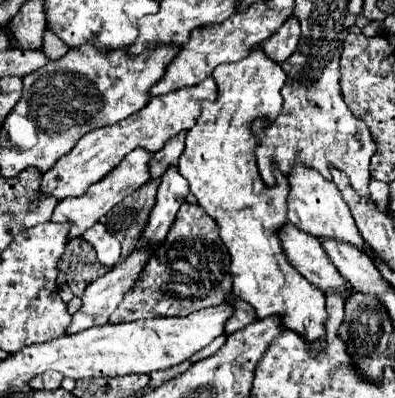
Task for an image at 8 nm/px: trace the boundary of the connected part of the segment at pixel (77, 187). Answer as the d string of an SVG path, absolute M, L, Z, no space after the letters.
M207 77L199 85L185 87L185 89L161 95L161 97L153 97L135 115L129 115L127 119L123 119L115 125L101 127L101 129L95 129L95 131L83 135L83 139L79 139L79 143L73 147L71 153L67 153L63 159L59 159L59 163L51 171L43 173L39 191L43 195L55 197L57 201L61 201L65 197L83 195L89 189L89 185L101 181L111 169L115 169L129 151L141 147L145 151L157 153L179 131L191 129L195 125L197 117L201 115L201 103L205 99L215 101L215 81L211 77Z

